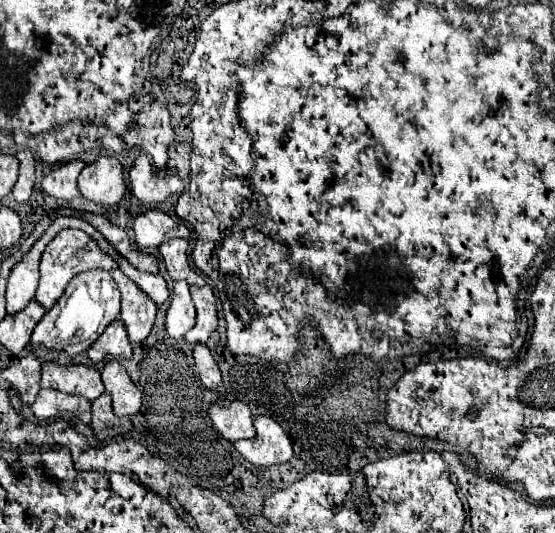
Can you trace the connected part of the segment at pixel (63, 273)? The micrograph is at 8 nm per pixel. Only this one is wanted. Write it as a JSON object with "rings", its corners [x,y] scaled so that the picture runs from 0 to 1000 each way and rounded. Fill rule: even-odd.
{"rings":[[[128,428],[124,432],[110,432],[85,458],[85,465],[81,465],[77,480],[74,480],[74,525],[70,525],[70,540],[67,540],[63,563],[81,582],[92,582],[132,518],[139,518],[142,510],[153,510],[153,507],[171,507],[171,503],[182,503],[182,507],[200,510],[200,507],[211,503],[211,492],[200,480],[186,477],[182,465],[175,462],[175,454],[168,447],[160,447],[153,435],[128,432]]]}

